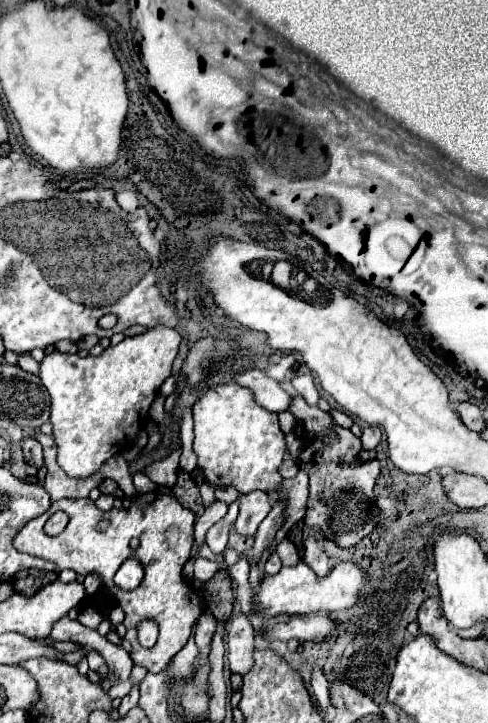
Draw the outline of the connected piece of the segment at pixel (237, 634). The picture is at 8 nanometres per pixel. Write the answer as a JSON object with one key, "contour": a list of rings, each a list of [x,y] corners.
{"contour":[[[239,614],[231,620],[229,636],[227,636],[227,660],[231,672],[245,674],[253,666],[253,648],[255,648],[255,634],[249,622],[249,616]]]}

